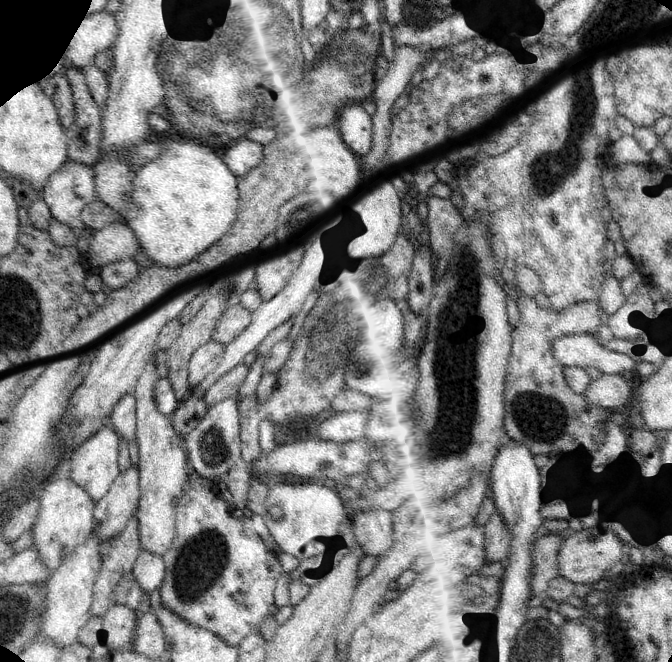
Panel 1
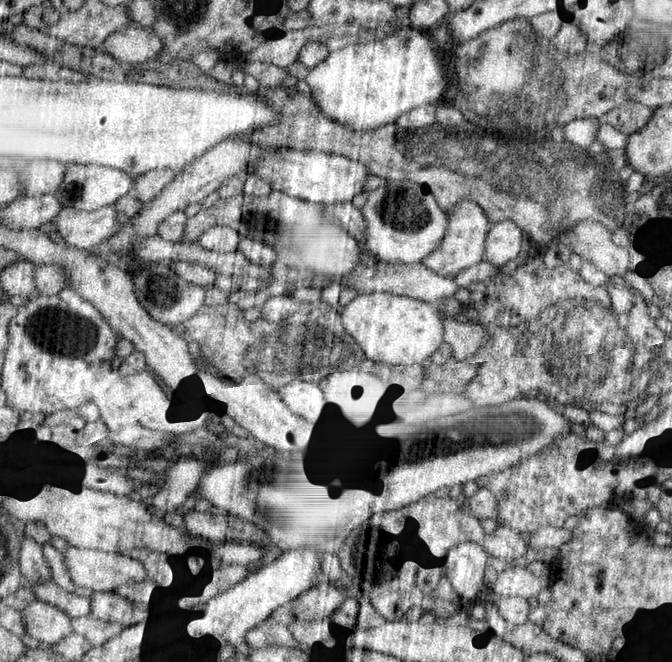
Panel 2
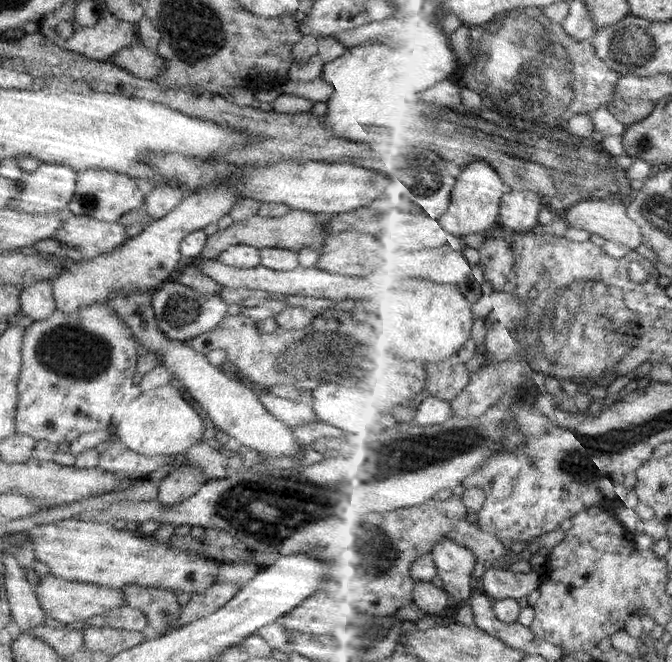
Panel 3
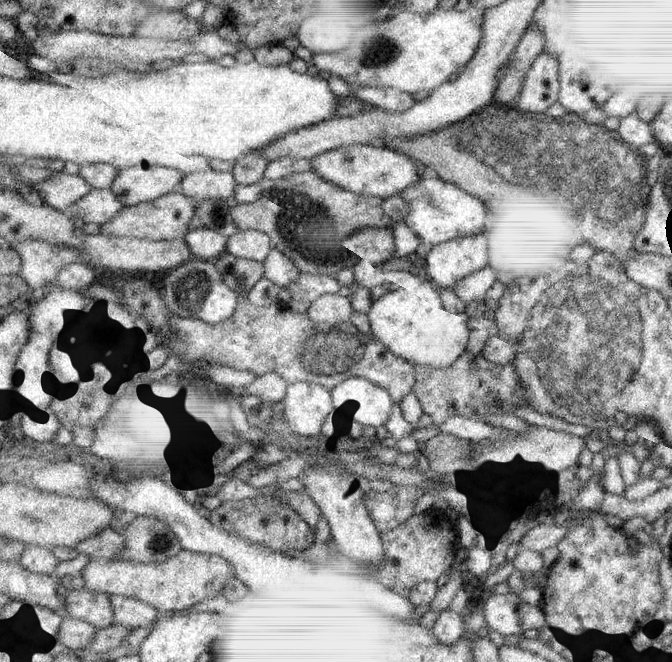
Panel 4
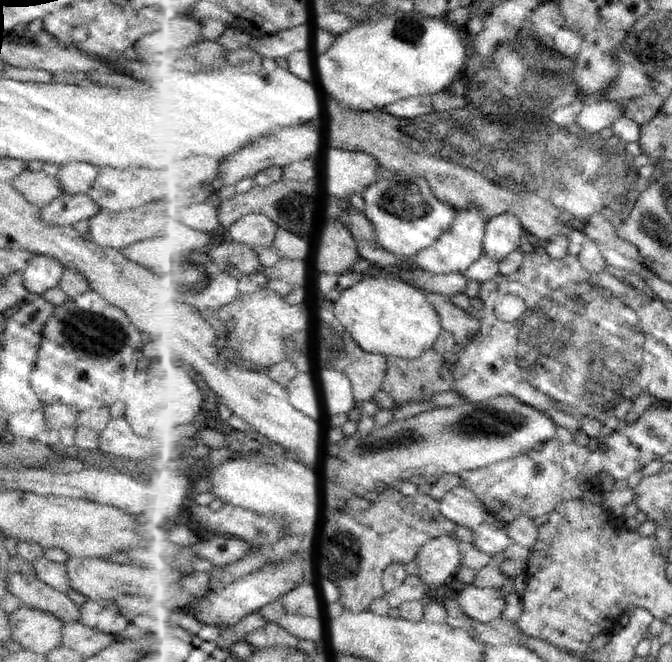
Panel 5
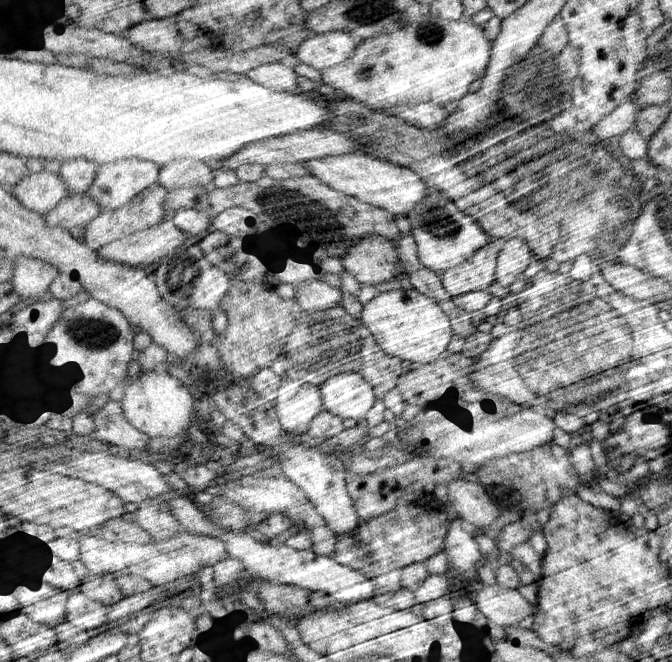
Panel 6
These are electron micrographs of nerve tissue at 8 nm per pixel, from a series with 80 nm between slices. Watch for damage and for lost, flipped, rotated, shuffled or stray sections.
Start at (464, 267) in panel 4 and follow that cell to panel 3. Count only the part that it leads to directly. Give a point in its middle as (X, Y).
(476, 200)

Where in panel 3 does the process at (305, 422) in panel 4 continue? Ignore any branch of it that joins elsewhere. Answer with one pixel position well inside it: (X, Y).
(294, 414)

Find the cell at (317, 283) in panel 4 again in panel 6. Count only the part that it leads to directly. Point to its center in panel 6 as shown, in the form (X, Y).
(293, 271)

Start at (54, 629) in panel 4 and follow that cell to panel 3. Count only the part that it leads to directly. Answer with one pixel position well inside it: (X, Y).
(35, 657)

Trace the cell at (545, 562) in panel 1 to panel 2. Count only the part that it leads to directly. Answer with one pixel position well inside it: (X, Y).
(270, 634)

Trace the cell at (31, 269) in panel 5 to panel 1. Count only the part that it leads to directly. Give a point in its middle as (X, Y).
(149, 567)

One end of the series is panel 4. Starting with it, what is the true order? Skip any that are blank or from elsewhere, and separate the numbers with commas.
4, 6, 5, 2, 3, 1

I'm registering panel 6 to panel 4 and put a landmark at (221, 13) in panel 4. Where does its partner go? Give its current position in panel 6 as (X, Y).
(216, 26)

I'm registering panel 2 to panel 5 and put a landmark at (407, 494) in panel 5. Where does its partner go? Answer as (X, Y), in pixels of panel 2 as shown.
(438, 497)

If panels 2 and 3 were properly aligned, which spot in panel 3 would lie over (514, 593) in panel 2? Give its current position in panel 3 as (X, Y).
(505, 590)

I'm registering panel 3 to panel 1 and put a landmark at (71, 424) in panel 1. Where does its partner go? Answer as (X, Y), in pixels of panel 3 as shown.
(119, 151)

